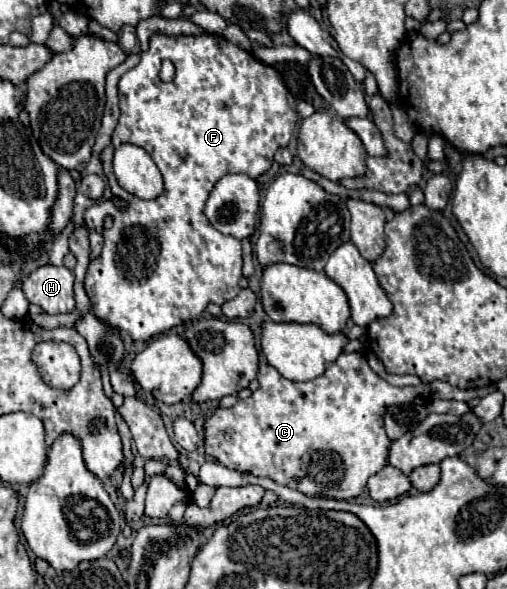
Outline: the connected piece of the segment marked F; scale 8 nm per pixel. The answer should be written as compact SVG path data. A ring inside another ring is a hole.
M153 35L149 51L141 53L141 63L119 79L121 117L113 135L115 141L101 153L111 193L113 197L121 197L127 207L119 209L113 199L109 199L95 203L85 211L85 225L103 235L103 253L99 259L89 263L85 275L85 291L91 299L91 309L101 321L129 333L135 341L147 341L157 333L197 319L211 301L223 305L225 301L237 297L241 291L241 287L237 287L241 279L241 241L219 233L205 217L203 207L209 191L223 175L247 173L251 177L259 177L273 165L271 159L275 151L279 147L287 147L293 133L293 123L299 121L297 113L293 111L295 101L297 99L287 91L273 67L263 65L251 53L229 43L221 35ZM163 57L171 59L177 69L171 83L163 83L159 79ZM117 143L145 147L157 161L165 181L165 191L159 197L145 201L125 193L125 189L119 187L111 169ZM105 215L113 215L113 227L109 229L103 227Z

